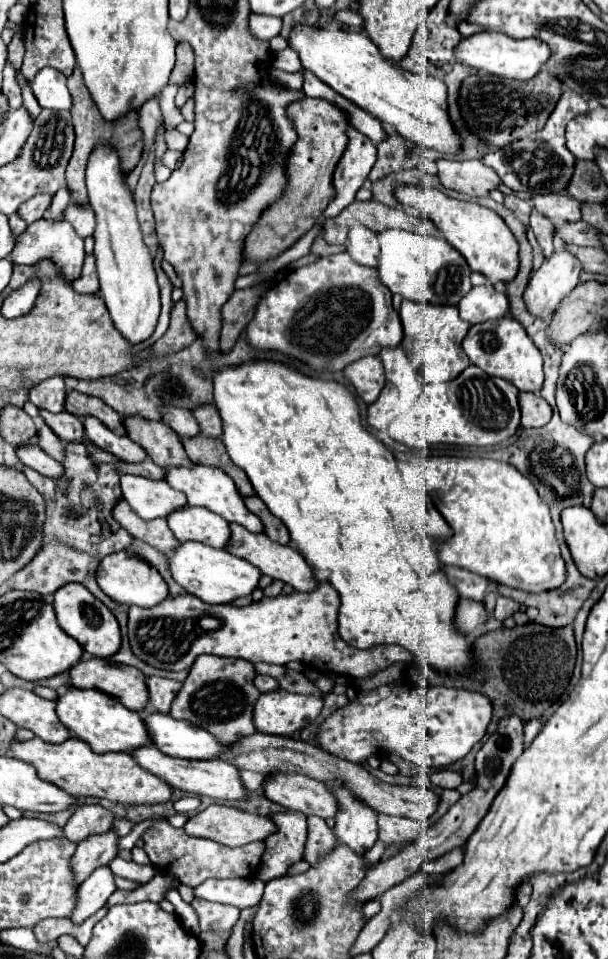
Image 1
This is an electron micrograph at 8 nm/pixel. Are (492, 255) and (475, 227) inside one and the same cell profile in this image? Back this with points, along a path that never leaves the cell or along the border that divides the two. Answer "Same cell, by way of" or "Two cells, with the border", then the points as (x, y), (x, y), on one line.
Same cell, by way of (477, 242)

